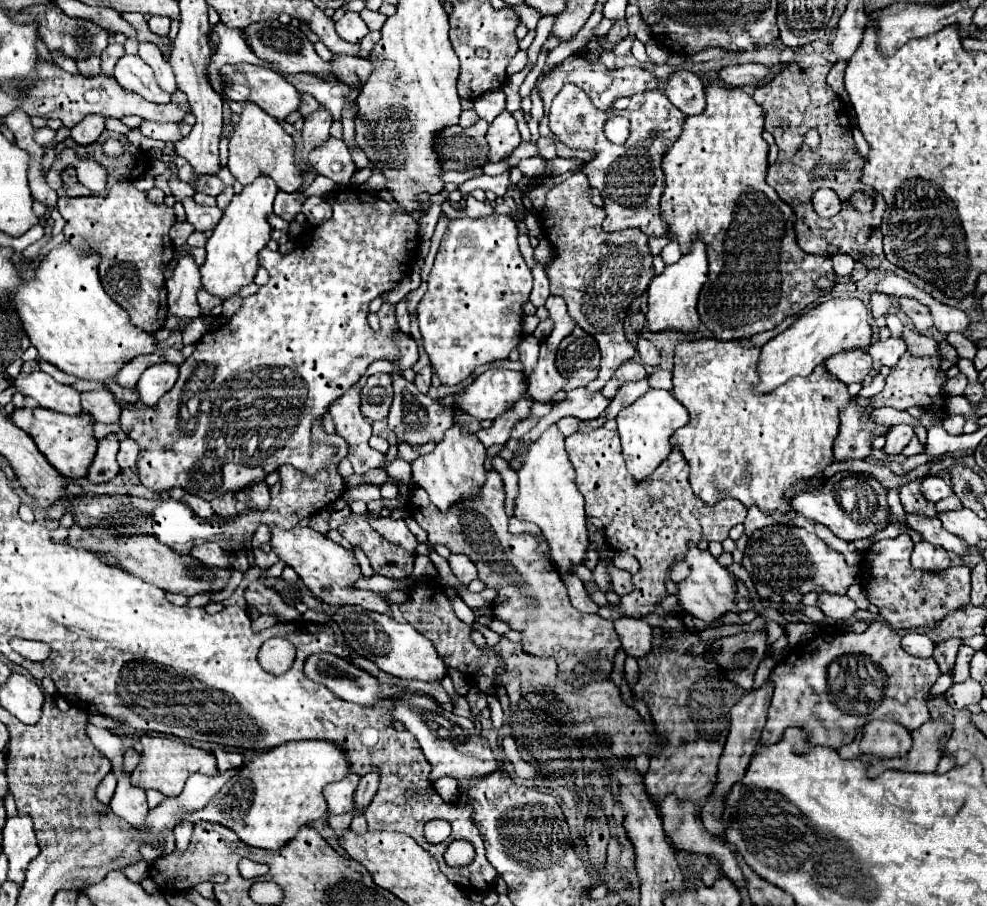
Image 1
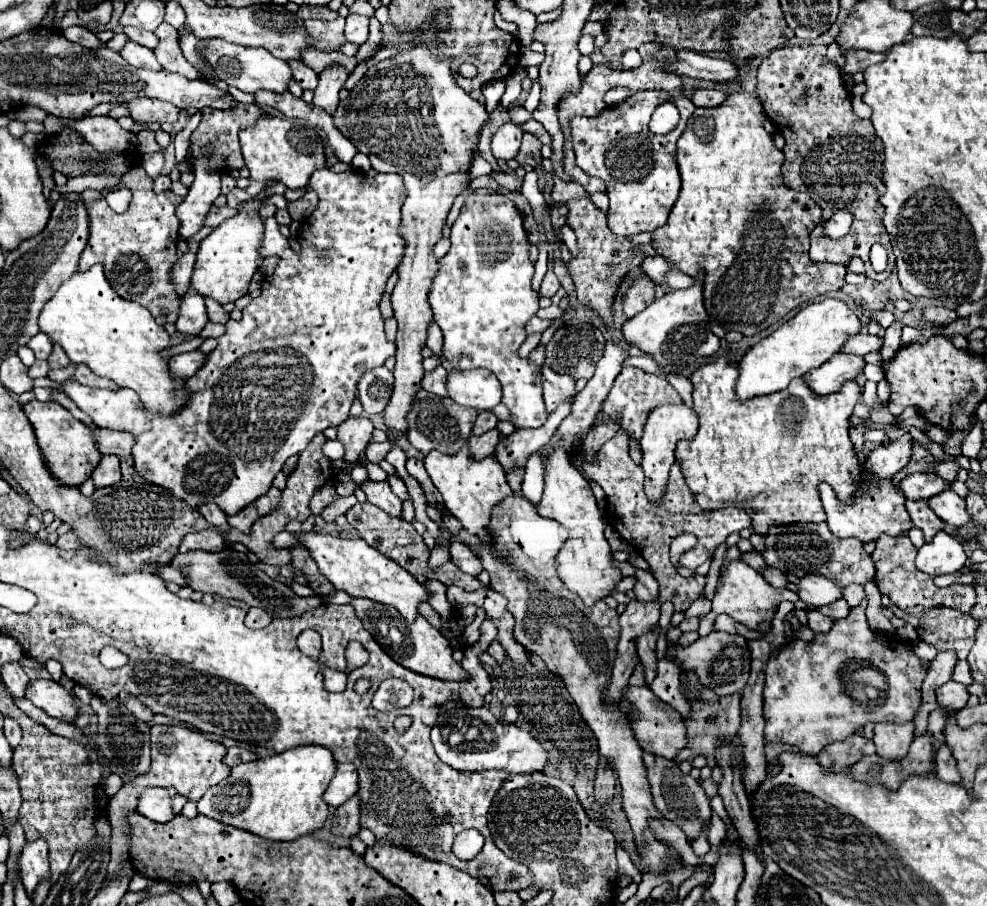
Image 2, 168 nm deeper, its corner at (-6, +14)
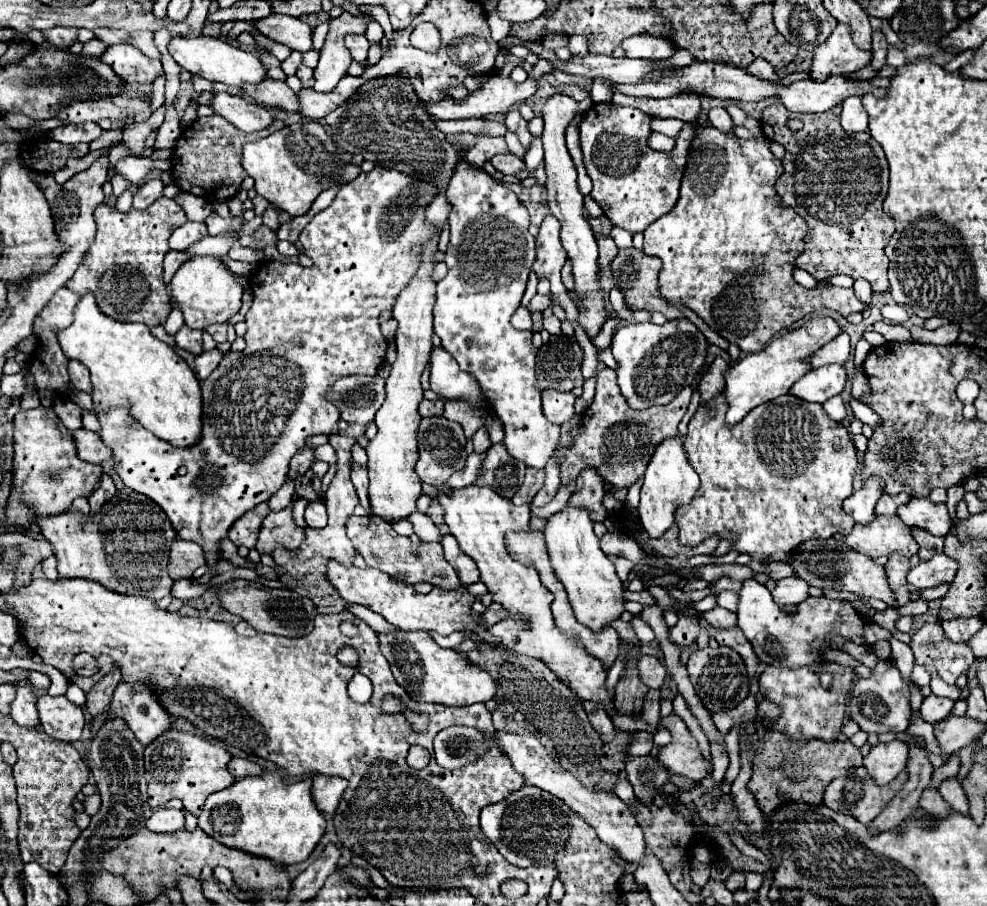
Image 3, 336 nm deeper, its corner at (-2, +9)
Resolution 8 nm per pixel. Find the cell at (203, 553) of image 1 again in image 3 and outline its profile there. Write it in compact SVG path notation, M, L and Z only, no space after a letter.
M181 538L173 542L169 552L169 564L167 564L169 576L173 580L191 578L193 572L203 564L205 564L205 550L197 542L189 542Z

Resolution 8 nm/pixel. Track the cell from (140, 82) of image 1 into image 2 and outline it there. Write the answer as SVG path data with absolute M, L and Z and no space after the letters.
M127 41L125 47L119 51L119 55L133 67L145 67L145 69L161 69L159 61L155 59L155 53L139 43Z

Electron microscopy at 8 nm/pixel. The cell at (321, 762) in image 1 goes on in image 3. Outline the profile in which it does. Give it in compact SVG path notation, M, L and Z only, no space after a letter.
M277 768L273 772L265 772L257 778L239 778L235 780L233 786L213 792L207 802L205 808L199 816L199 826L213 836L217 842L231 846L231 848L239 848L245 852L251 852L255 856L265 856L275 860L277 864L297 864L301 860L305 860L313 848L317 846L317 842L321 840L321 836L325 834L325 816L317 810L313 796L311 796L311 776L305 776L297 782L285 782L287 774L285 770Z

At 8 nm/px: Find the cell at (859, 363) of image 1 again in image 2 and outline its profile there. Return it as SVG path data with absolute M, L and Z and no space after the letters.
M835 353L831 361L817 369L811 369L809 373L803 375L803 379L809 385L809 389L813 389L813 393L831 395L837 393L847 381L853 381L861 373L863 365L865 365L863 357Z

